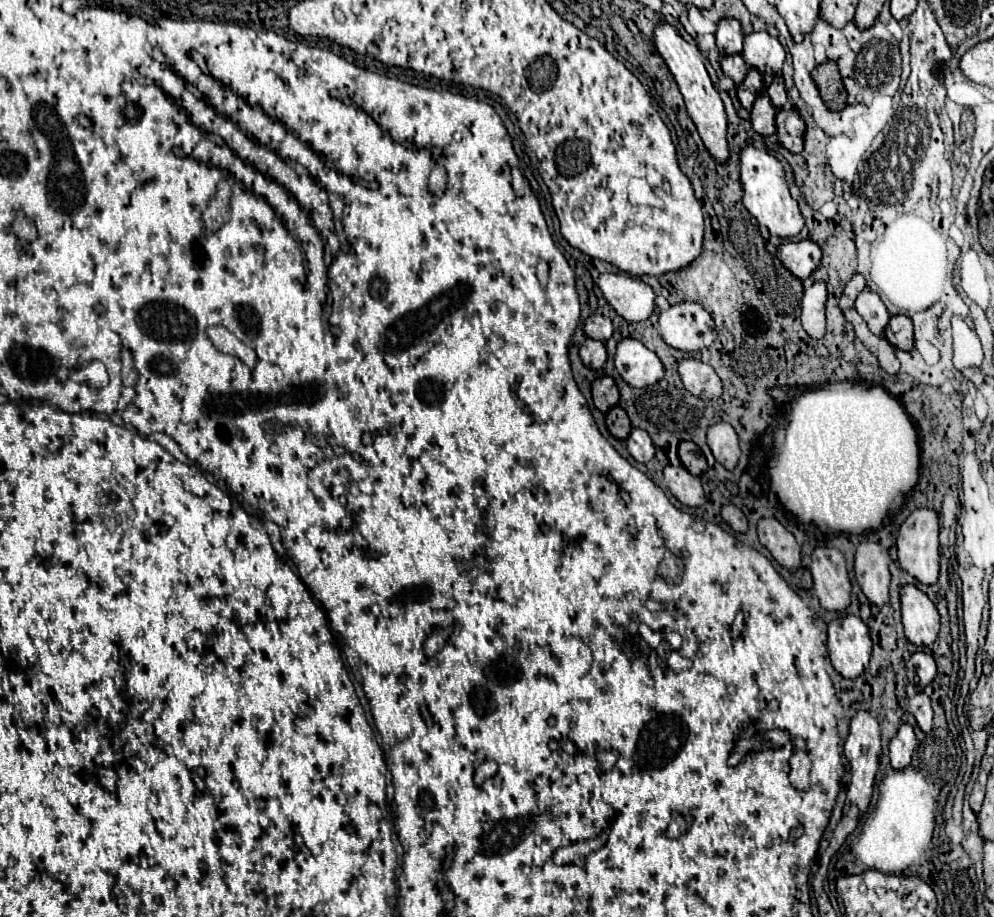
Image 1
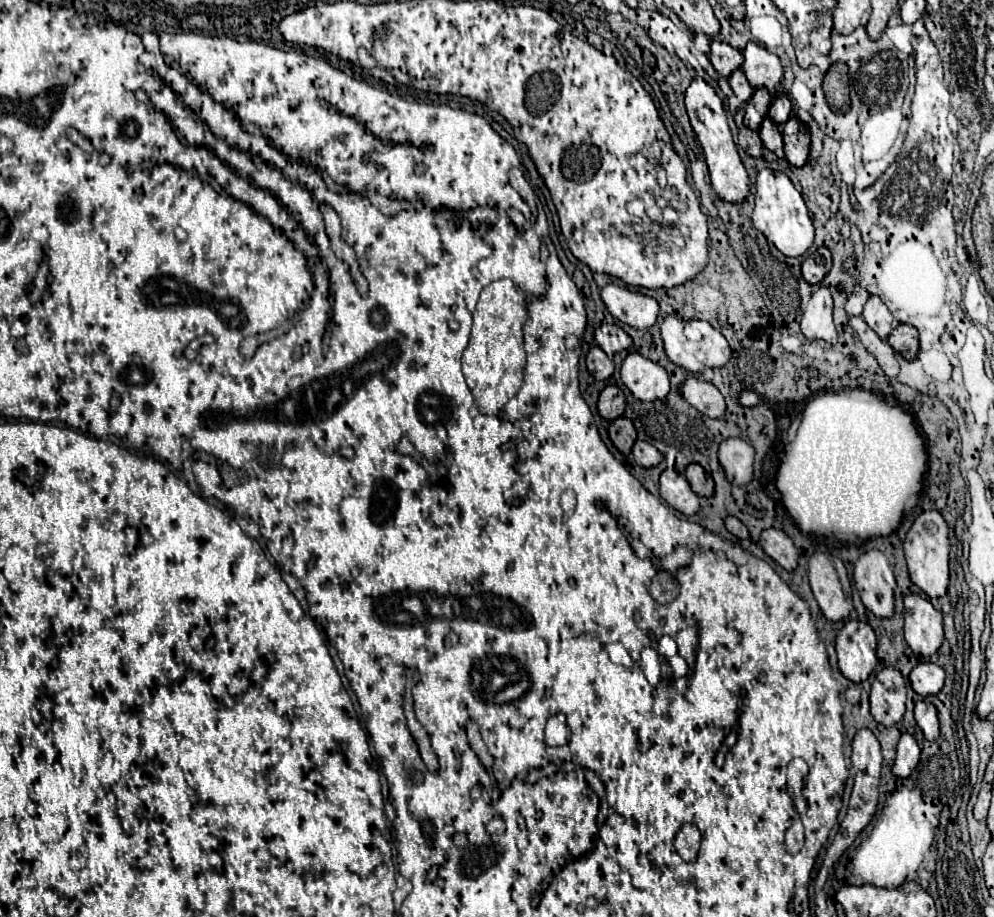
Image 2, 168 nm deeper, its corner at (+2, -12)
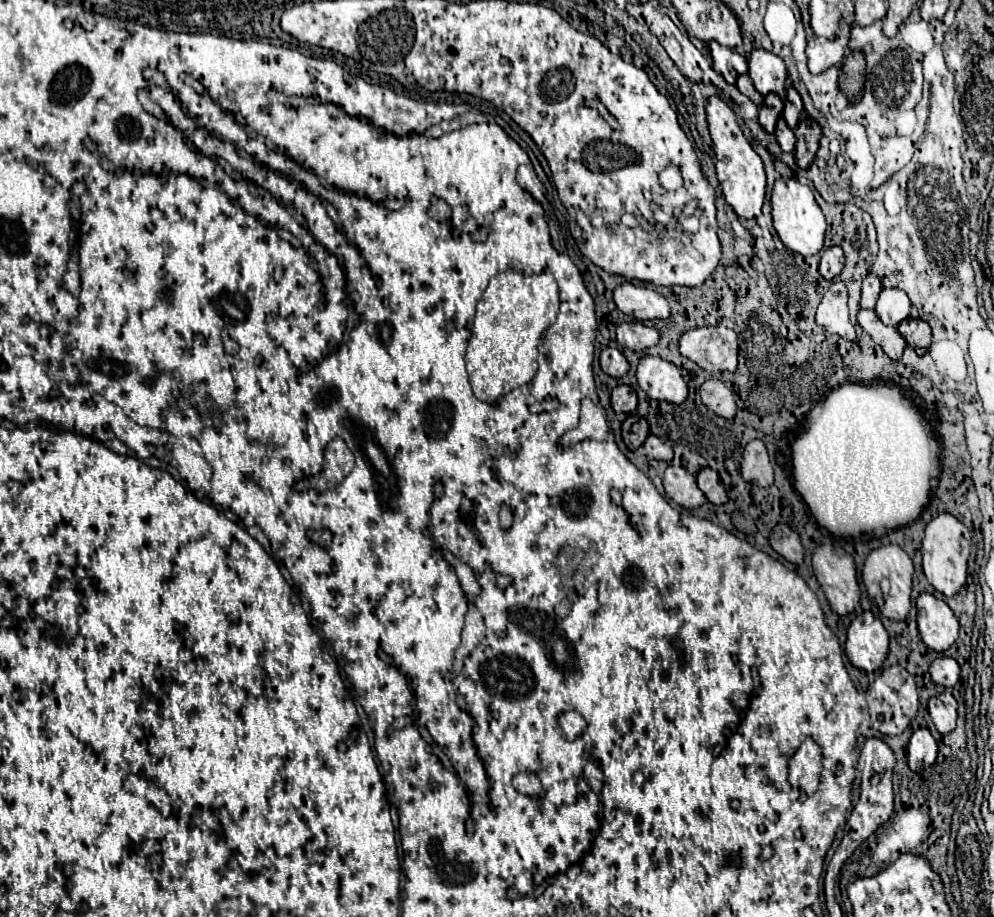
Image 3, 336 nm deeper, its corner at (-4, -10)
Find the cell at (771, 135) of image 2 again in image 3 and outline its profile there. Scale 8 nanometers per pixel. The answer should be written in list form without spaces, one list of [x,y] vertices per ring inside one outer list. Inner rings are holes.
[[[780,118],[778,124],[776,124],[776,138],[778,138],[778,144],[784,152],[794,152],[794,144],[796,144],[796,136],[794,132],[788,128],[788,124]]]

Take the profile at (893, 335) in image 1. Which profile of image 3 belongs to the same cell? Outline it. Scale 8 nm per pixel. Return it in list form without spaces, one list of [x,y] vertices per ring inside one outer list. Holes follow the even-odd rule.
[[[906,318],[904,322],[900,322],[898,330],[906,338],[908,346],[912,346],[916,350],[916,354],[922,356],[930,348],[932,328],[924,320],[920,320],[920,318]]]

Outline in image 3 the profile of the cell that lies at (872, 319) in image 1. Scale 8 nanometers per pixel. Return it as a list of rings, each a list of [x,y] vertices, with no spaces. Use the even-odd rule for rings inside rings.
[[[884,288],[876,302],[876,314],[888,326],[898,326],[906,320],[910,316],[910,308],[910,298],[898,288]]]

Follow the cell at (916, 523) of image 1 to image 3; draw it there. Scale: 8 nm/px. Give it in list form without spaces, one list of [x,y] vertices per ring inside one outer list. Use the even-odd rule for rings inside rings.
[[[938,514],[924,532],[922,540],[922,568],[928,578],[928,582],[942,592],[944,596],[954,596],[966,582],[968,574],[968,560],[970,560],[970,548],[972,548],[972,538],[970,530],[956,520],[952,514]]]

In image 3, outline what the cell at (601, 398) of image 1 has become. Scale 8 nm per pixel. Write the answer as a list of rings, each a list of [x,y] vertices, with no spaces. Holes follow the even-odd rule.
[[[620,384],[612,390],[612,408],[614,408],[614,412],[632,414],[632,412],[636,412],[636,406],[638,406],[638,398],[636,398],[636,390],[632,386]]]

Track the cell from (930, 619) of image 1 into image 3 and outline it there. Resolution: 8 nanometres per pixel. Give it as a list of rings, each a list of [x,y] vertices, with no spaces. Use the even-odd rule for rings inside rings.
[[[920,594],[916,600],[918,630],[924,644],[936,652],[948,650],[958,638],[958,620],[950,606],[934,594]]]

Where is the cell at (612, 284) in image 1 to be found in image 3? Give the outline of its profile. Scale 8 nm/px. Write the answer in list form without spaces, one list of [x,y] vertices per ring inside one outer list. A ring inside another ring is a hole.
[[[624,282],[614,290],[614,302],[624,314],[634,316],[636,320],[664,320],[670,316],[668,300],[662,294],[630,282]]]

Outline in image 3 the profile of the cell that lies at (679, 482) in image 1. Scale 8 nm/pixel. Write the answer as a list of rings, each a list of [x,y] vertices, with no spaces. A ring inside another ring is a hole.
[[[670,464],[664,472],[664,490],[678,506],[694,510],[706,502],[706,496],[696,486],[696,478],[684,470],[684,466]]]

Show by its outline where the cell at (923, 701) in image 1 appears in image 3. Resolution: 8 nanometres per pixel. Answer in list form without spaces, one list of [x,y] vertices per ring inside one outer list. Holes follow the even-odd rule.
[[[942,692],[938,696],[932,696],[928,700],[928,712],[942,734],[950,734],[956,728],[956,716],[958,716],[958,702],[952,696],[952,692]]]

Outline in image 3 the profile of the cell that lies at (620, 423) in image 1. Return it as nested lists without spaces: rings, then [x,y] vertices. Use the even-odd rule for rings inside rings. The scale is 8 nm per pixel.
[[[630,414],[622,424],[622,438],[630,450],[640,448],[644,444],[644,440],[648,438],[648,434],[650,434],[648,422],[638,414]]]

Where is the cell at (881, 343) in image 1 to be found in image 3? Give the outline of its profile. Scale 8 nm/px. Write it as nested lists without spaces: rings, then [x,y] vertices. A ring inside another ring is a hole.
[[[860,310],[858,312],[858,324],[864,328],[864,332],[868,332],[872,336],[872,340],[876,344],[882,346],[882,350],[892,358],[892,360],[900,360],[902,352],[906,348],[906,340],[902,338],[902,334],[898,332],[898,328],[894,326],[886,326],[874,310]]]

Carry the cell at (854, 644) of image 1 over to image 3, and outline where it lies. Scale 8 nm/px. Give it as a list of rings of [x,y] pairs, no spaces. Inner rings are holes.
[[[868,610],[862,616],[856,616],[848,628],[846,656],[852,666],[874,672],[878,670],[888,656],[888,632],[882,622]]]

